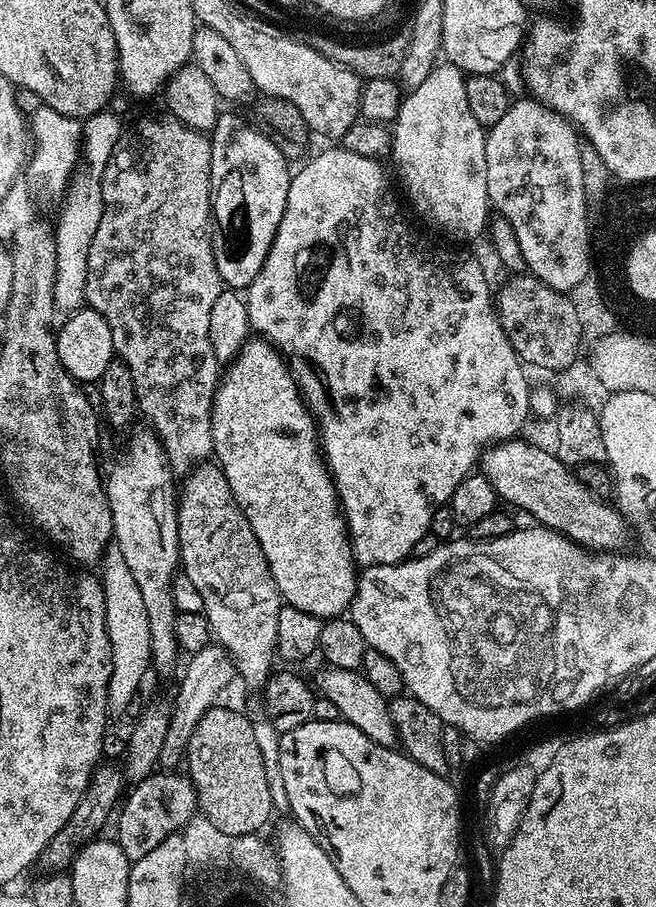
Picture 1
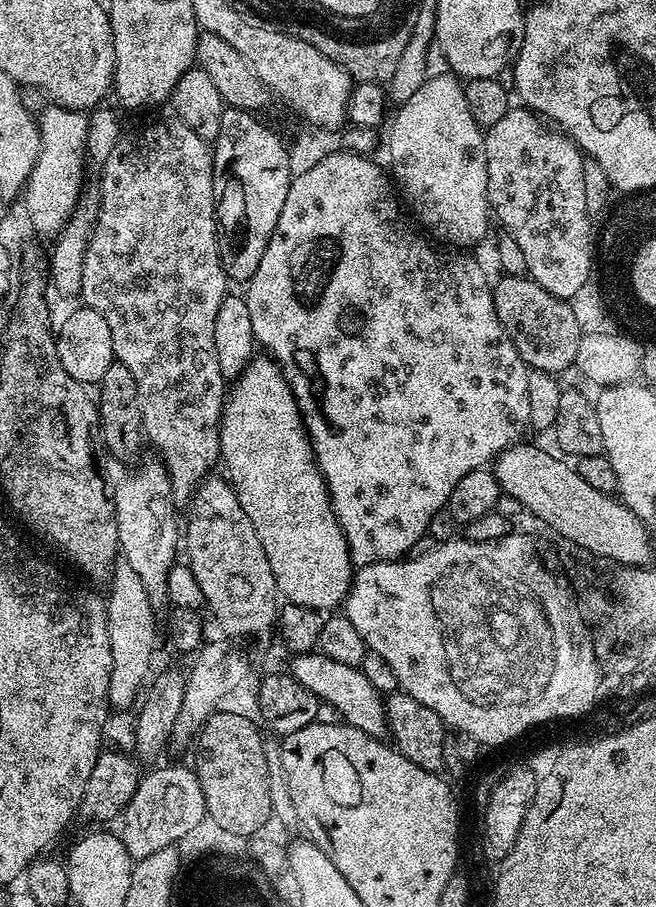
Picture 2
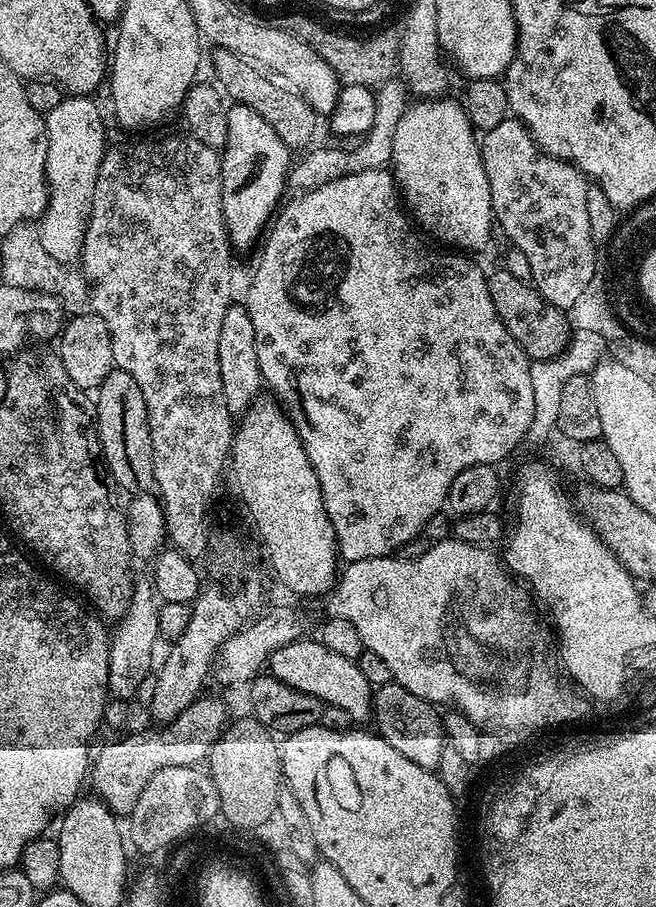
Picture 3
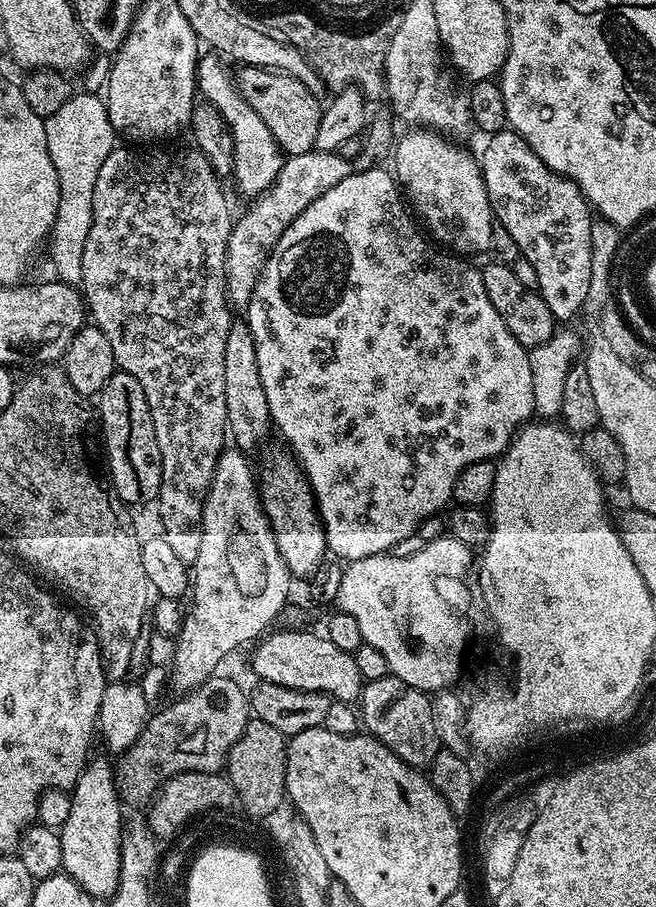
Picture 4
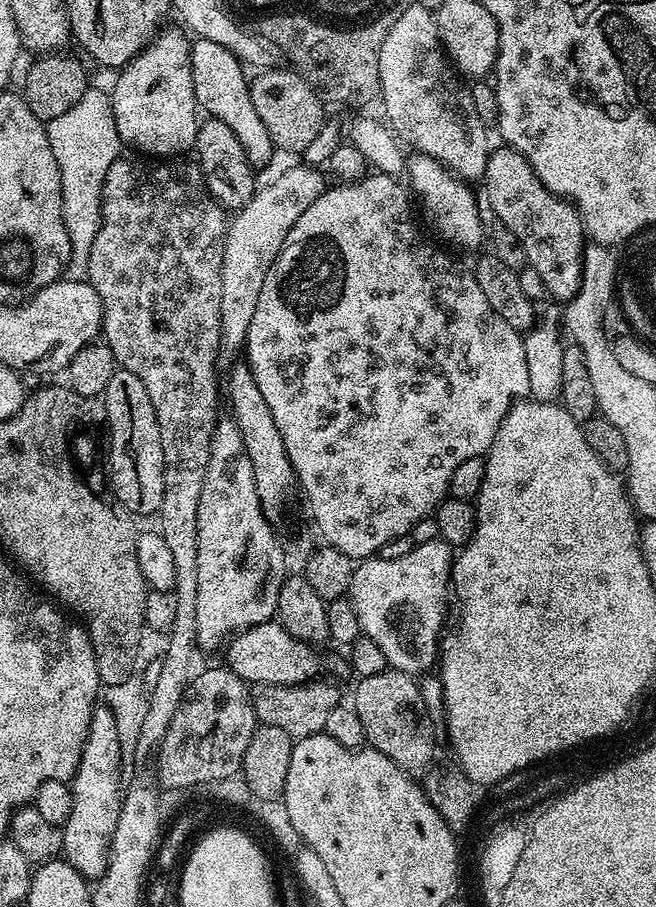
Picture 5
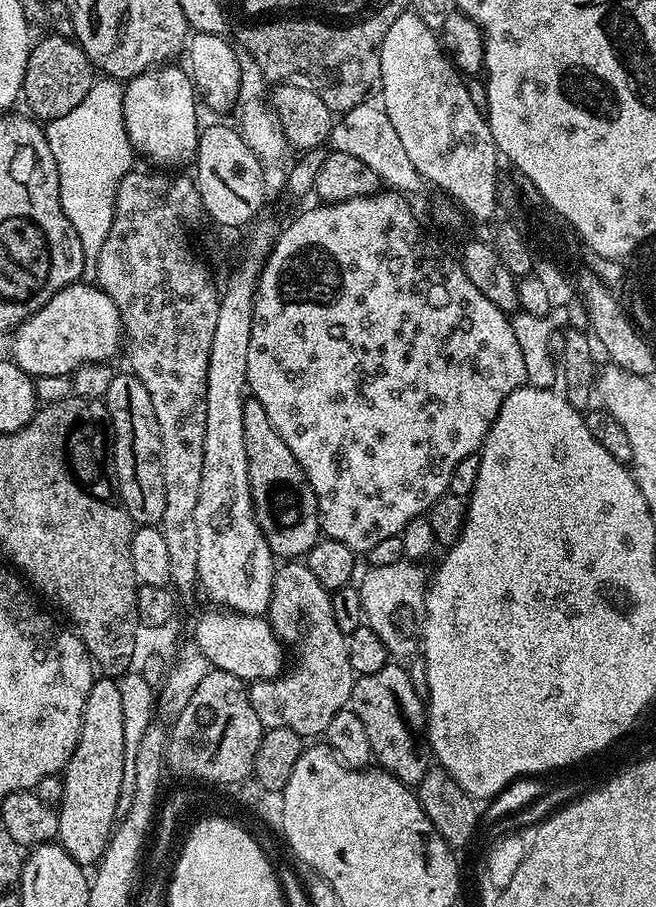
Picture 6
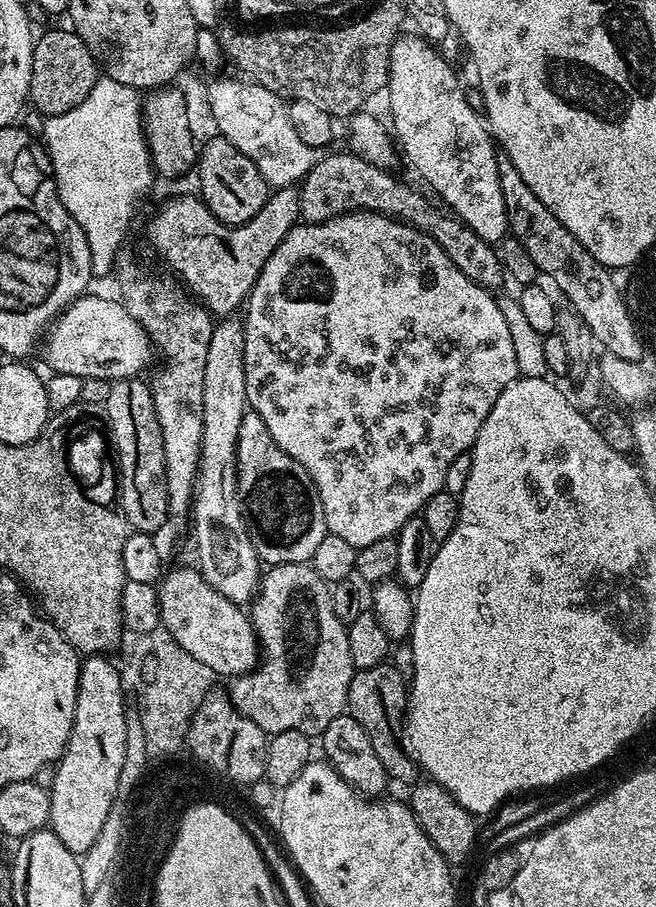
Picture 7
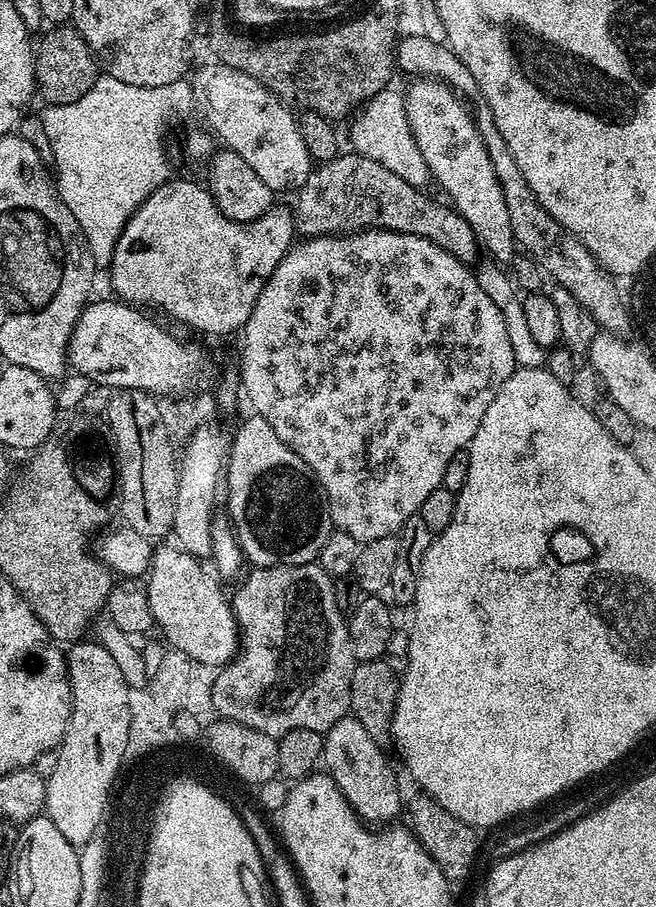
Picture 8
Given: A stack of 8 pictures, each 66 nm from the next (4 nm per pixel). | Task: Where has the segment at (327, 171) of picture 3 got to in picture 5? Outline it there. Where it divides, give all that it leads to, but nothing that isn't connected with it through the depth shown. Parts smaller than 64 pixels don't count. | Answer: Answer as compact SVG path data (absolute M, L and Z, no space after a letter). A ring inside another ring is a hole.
M298 162L293 168L286 169L281 176L274 177L265 188L263 186L257 187L250 200L235 209L233 216L236 217L233 220L231 217L227 221L224 249L220 255L222 303L218 305L220 311L220 351L225 361L227 359L228 362L235 361L239 357L236 355L239 352L241 355L242 349L247 345L250 321L253 320L254 309L258 306L258 294L262 294L262 282L266 282L266 274L270 270L274 258L278 258L278 254L283 250L294 222L298 222L298 218L302 218L302 214L306 214L307 208L324 192L326 181L324 181L323 175L325 176L325 173L319 167L311 167L304 162Z

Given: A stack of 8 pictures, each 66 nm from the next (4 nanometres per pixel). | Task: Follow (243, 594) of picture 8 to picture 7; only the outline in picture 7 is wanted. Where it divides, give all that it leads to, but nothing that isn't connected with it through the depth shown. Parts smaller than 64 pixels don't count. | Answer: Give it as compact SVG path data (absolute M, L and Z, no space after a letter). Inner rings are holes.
M311 563L271 565L261 575L256 599L250 604L250 615L262 655L259 664L252 671L231 681L230 699L233 706L266 733L298 730L313 738L319 737L326 726L334 722L334 718L345 715L354 671L348 629L338 618L338 614L334 614L329 581L323 580L313 570Z

